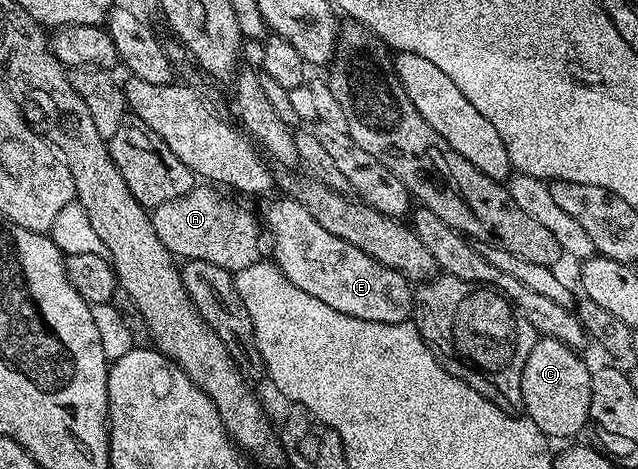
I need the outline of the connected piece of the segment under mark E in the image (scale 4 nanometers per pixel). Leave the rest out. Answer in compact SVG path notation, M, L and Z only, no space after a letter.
M281 198L273 200L263 212L263 228L269 231L269 240L273 243L272 263L299 290L311 294L311 298L319 298L319 302L327 302L331 310L339 310L339 314L351 314L355 318L363 318L367 322L383 322L384 324L404 324L413 314L414 285L403 274L375 262L371 254L363 254L359 246L351 246L351 242L343 242L343 238L335 238L335 234L327 234L319 222L307 209L295 199Z

